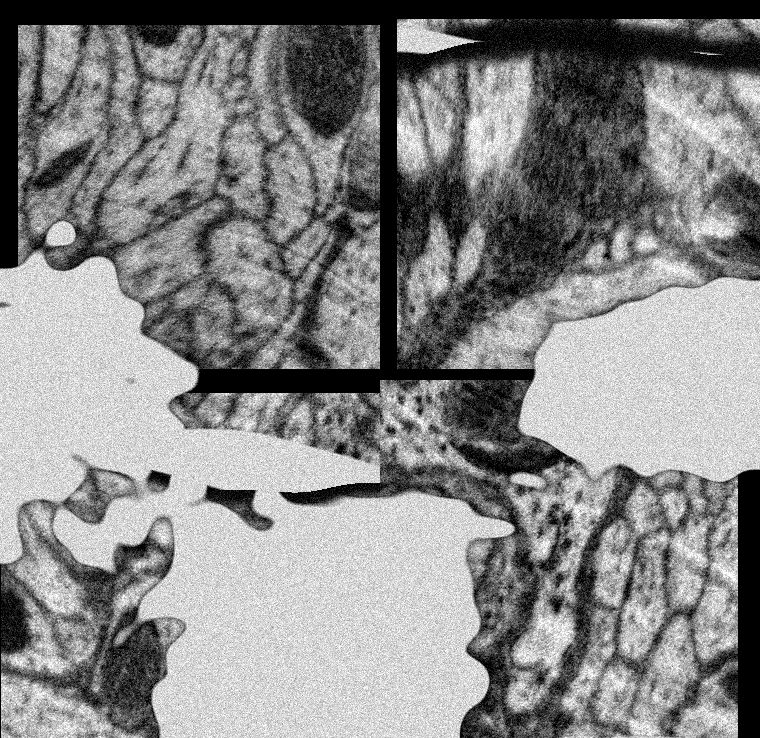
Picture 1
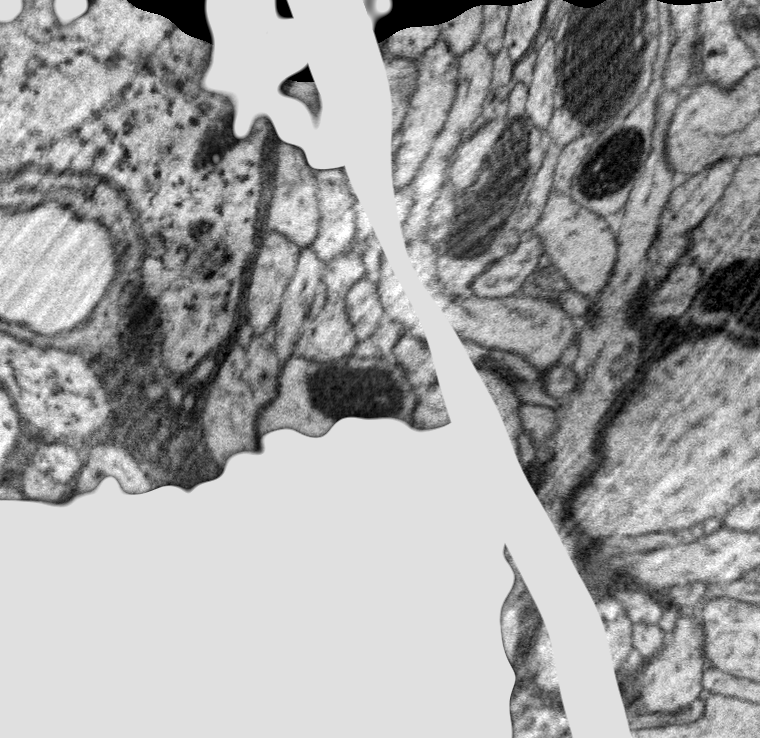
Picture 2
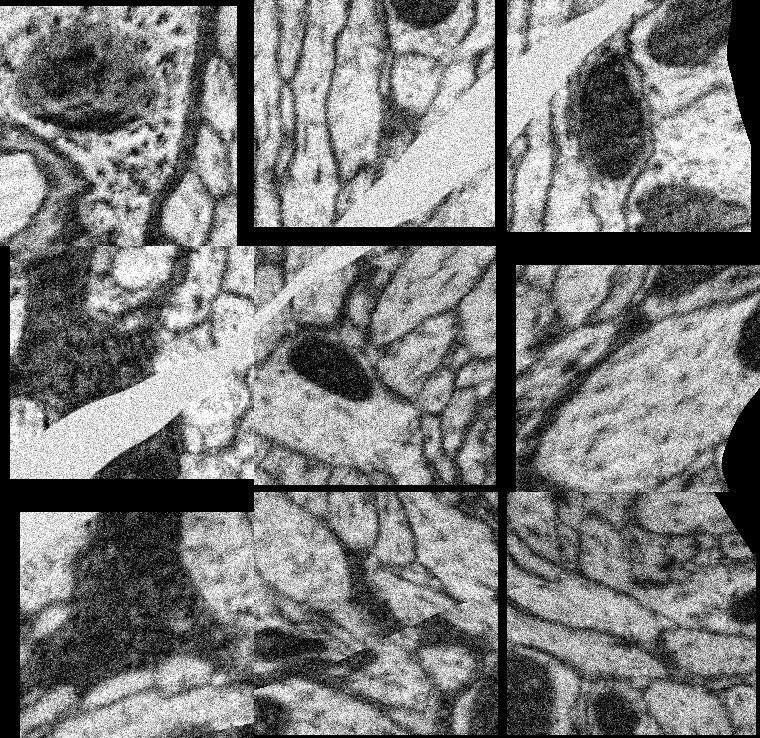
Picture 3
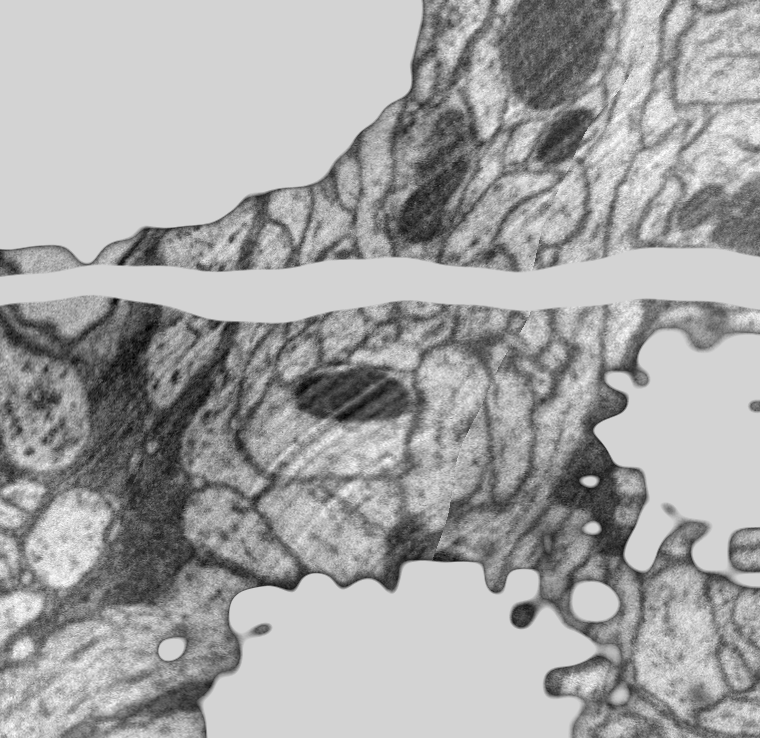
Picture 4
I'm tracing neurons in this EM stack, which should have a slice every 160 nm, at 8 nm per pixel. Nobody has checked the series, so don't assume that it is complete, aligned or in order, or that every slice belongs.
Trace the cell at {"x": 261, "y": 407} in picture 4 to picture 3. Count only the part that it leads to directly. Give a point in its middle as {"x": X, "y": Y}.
{"x": 331, "y": 402}

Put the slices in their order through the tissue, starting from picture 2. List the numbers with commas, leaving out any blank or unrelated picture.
2, 4, 3, 1

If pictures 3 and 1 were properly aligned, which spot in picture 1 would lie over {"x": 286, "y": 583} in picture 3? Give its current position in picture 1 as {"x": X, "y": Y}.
{"x": 750, "y": 132}

